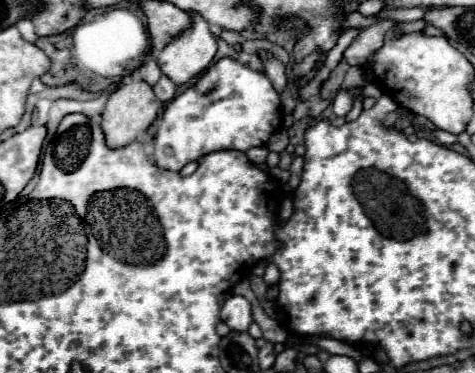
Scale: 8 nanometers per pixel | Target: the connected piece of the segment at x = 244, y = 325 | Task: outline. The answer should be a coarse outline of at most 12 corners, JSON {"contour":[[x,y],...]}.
{"contour":[[231,295],[221,307],[221,321],[233,331],[253,323],[251,303]]}

